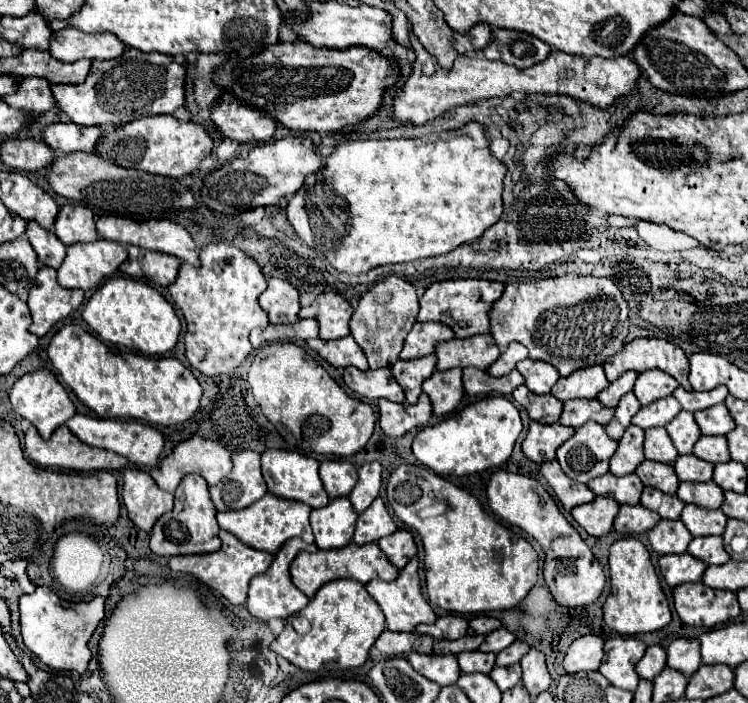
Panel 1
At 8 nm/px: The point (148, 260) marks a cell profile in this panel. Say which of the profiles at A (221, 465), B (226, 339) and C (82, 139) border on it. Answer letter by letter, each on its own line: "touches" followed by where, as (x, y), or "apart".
A: apart
B: touches (176, 275)
C: apart

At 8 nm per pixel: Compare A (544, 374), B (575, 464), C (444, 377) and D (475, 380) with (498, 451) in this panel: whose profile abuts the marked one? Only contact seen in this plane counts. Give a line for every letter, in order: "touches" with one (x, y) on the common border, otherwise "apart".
A: apart
B: apart
C: touches (448, 414)
D: touches (495, 395)

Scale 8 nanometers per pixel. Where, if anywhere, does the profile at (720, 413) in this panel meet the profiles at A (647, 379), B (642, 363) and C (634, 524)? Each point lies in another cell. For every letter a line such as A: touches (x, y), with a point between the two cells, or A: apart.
A: apart
B: apart
C: apart

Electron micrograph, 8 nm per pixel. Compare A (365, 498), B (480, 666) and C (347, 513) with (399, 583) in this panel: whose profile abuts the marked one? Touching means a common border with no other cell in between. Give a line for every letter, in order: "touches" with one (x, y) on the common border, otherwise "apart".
A: apart
B: apart
C: apart

